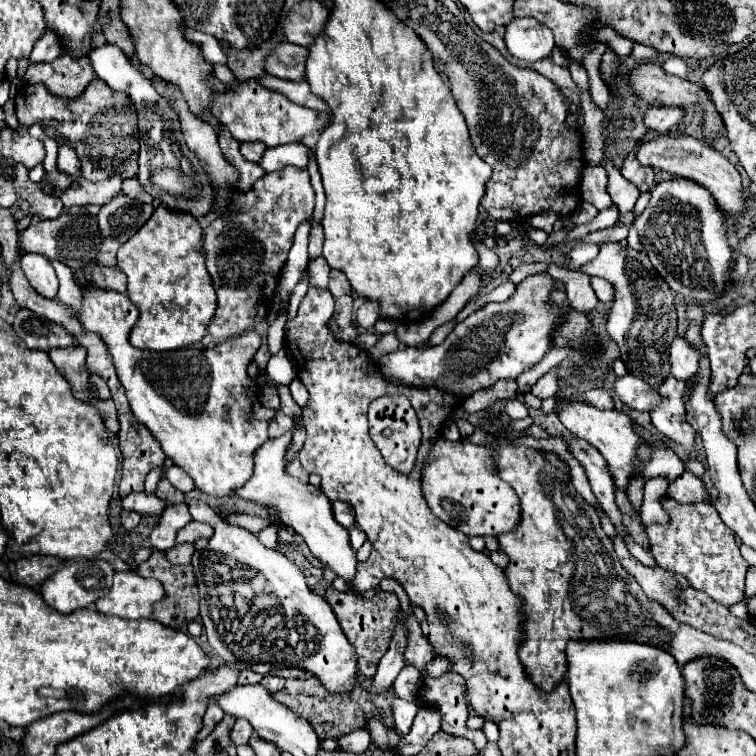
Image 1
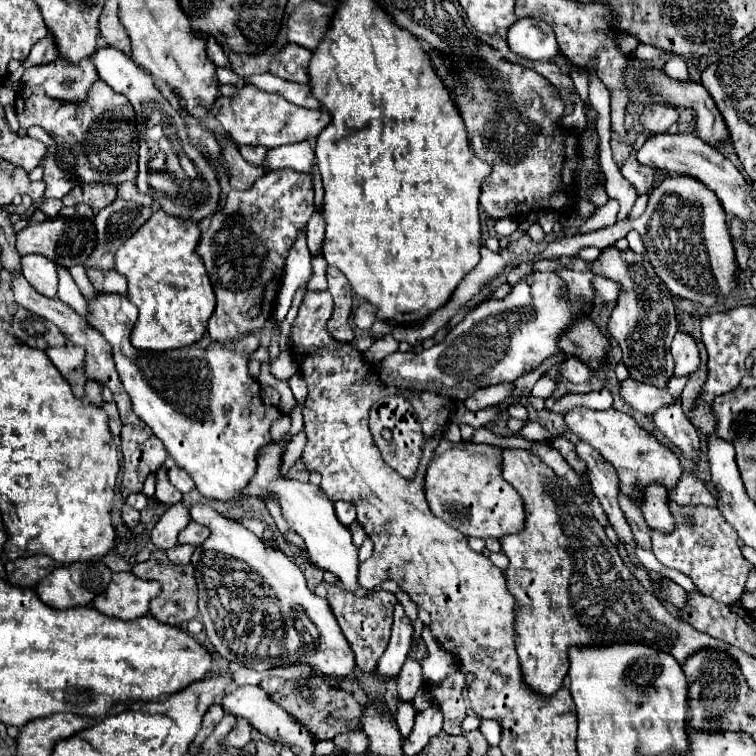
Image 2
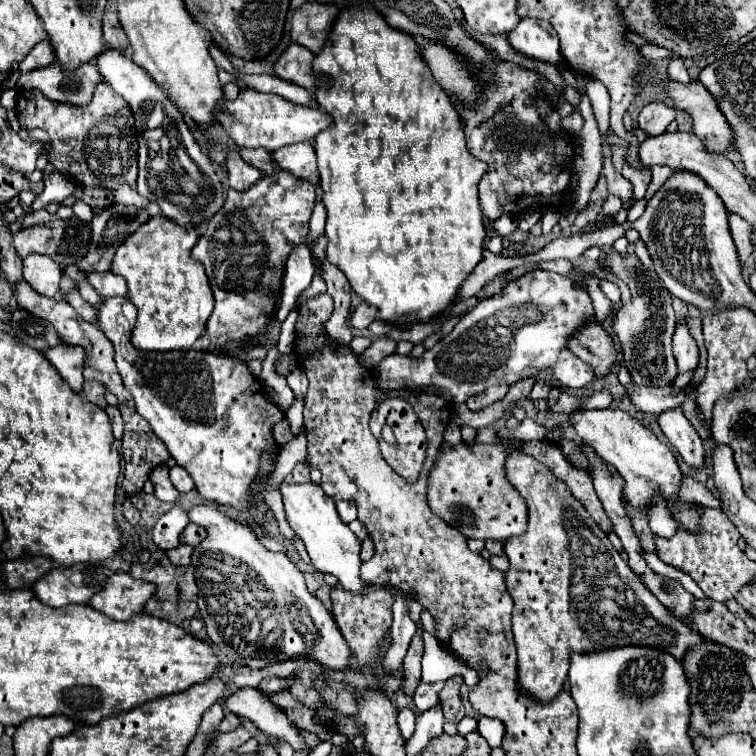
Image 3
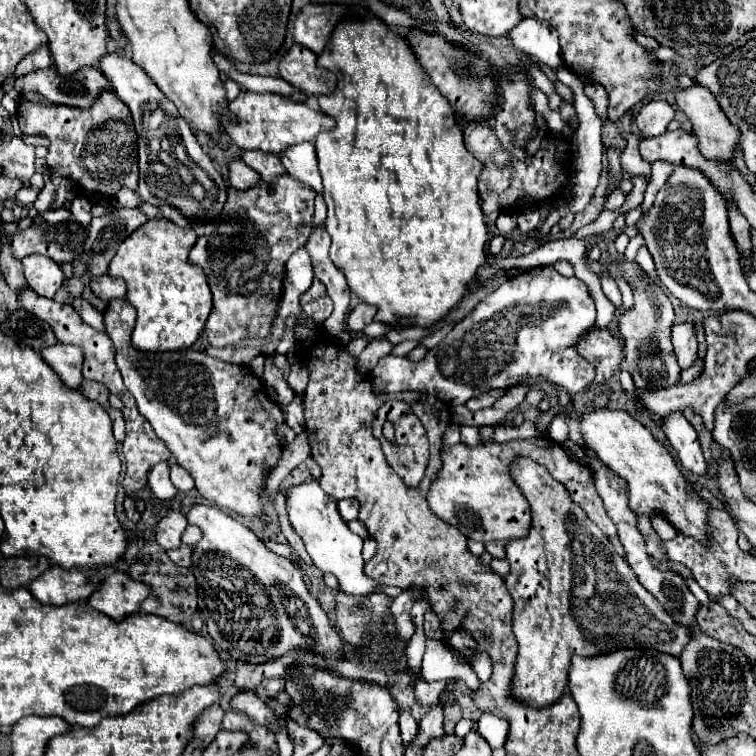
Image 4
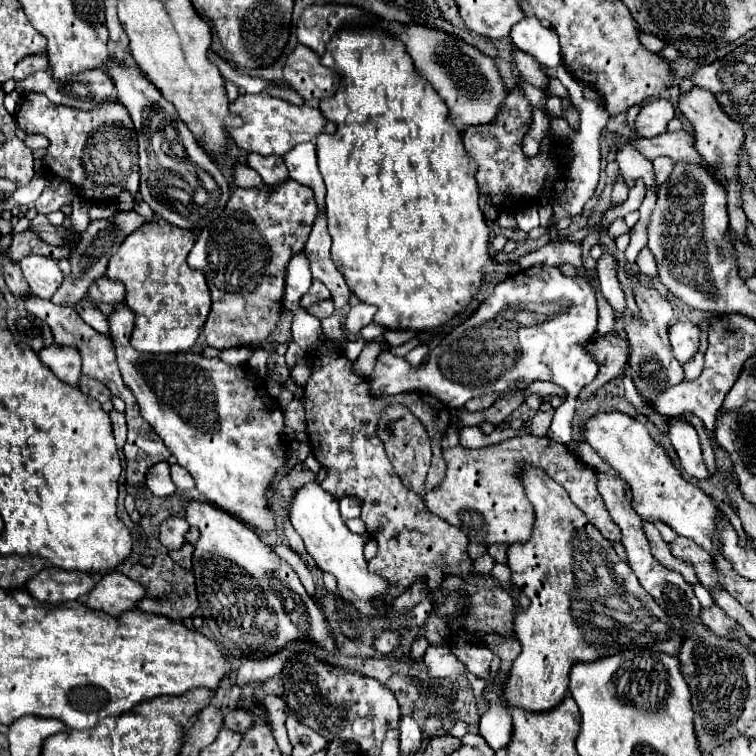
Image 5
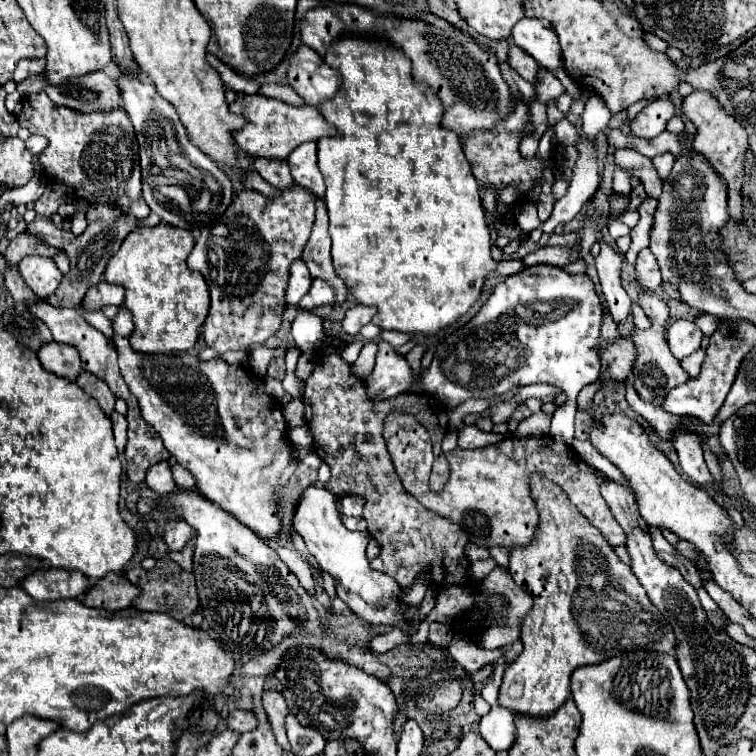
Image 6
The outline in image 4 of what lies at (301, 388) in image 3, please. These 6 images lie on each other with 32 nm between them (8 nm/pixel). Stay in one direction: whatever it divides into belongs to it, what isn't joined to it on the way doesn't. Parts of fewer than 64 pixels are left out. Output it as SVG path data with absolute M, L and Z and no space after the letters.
M296 362L294 366L292 366L292 370L290 370L290 374L288 374L288 386L296 392L296 396L300 398L302 394L304 394L304 388L306 388L306 384L308 384L308 370L306 370L306 366L302 364L302 362Z

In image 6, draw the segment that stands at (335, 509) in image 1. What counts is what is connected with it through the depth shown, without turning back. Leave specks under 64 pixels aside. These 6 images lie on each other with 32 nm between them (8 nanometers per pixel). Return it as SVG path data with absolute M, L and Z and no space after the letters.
M342 496L340 498L340 512L342 516L360 516L362 514L362 504L364 498L362 496Z

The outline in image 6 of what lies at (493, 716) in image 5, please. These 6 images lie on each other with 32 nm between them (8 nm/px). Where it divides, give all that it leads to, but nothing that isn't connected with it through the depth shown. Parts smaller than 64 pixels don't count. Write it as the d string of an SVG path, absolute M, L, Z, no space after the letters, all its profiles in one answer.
M498 704L490 706L490 712L480 720L480 736L490 744L492 750L508 750L516 740L512 712L500 708Z

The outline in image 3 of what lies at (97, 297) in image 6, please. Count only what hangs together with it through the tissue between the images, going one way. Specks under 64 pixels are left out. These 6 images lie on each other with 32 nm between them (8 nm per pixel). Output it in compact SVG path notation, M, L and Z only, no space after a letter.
M88 272L88 280L102 298L126 296L126 280L114 272Z

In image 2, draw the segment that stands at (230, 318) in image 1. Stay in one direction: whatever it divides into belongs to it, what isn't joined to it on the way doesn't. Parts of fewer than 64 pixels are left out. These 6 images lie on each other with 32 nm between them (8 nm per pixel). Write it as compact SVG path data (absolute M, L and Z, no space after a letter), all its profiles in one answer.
M292 168L264 174L248 192L228 194L224 208L216 212L196 250L206 264L216 292L216 310L208 322L212 340L236 340L254 332L272 316L288 250L312 214L312 180L310 176L292 172Z

